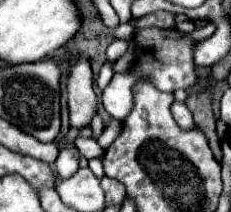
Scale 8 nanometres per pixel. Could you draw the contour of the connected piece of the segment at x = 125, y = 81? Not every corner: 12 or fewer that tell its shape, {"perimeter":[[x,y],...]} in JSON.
{"perimeter":[[115,74],[103,90],[103,106],[113,118],[133,108],[137,74]]}

